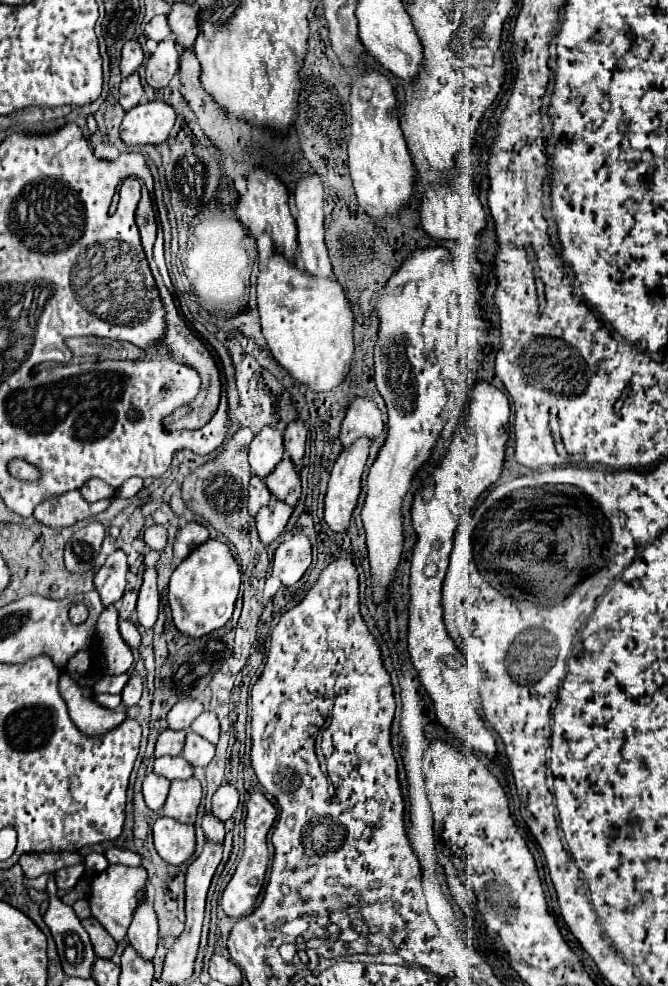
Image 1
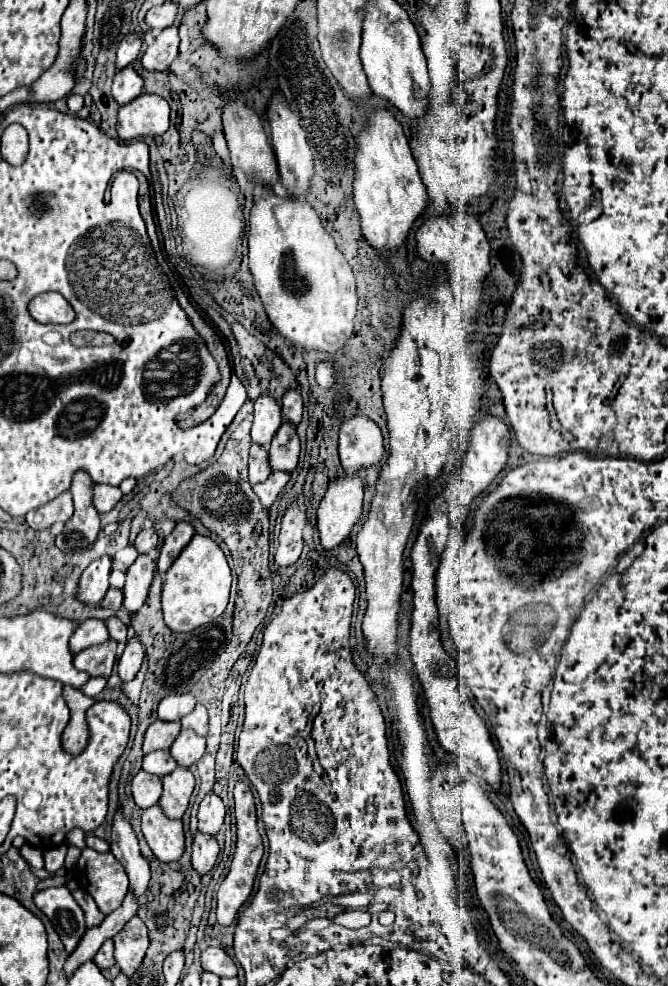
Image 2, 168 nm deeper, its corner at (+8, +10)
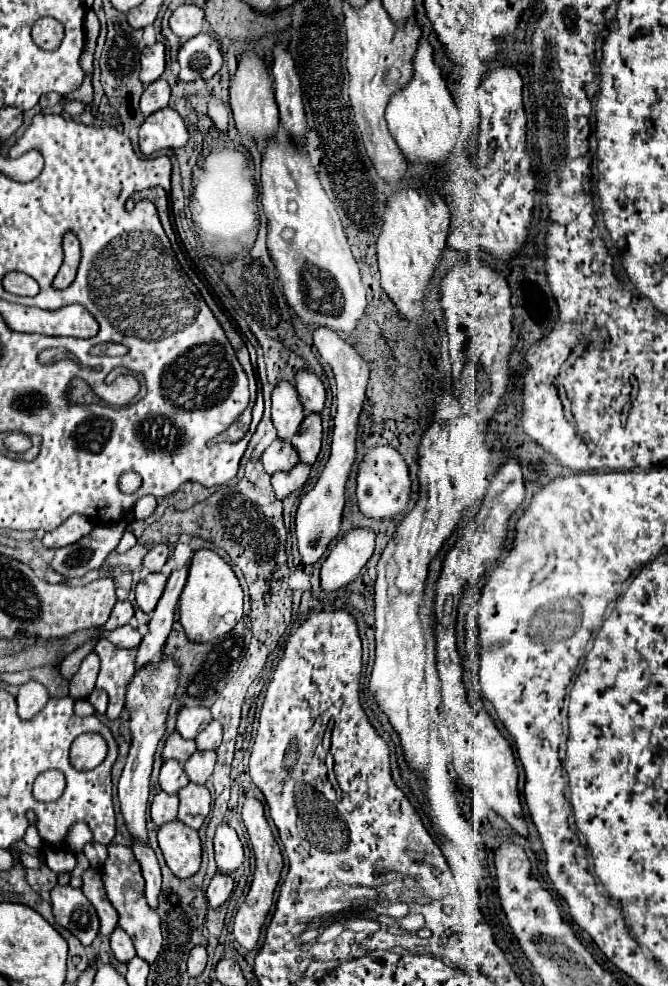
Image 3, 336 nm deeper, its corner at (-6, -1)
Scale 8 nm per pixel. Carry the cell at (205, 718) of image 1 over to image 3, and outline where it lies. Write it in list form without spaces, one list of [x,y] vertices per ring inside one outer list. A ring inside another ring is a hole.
[[[212,720],[198,736],[196,736],[196,744],[198,750],[216,750],[222,742],[222,724]]]

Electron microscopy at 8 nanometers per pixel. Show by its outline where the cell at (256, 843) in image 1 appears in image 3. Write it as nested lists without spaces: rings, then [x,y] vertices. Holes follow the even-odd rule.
[[[248,798],[242,806],[242,820],[246,824],[246,830],[248,830],[248,836],[250,836],[250,844],[252,844],[252,850],[254,850],[254,878],[252,878],[252,884],[250,884],[250,890],[244,898],[244,902],[240,904],[238,908],[238,914],[234,918],[234,938],[248,950],[252,950],[256,944],[258,944],[258,938],[260,938],[260,930],[262,930],[262,924],[266,920],[266,914],[270,912],[270,906],[272,906],[272,900],[274,900],[274,888],[280,880],[280,872],[282,872],[282,854],[280,854],[280,848],[274,840],[274,834],[270,830],[270,824],[264,816],[264,804],[258,800],[258,798]]]

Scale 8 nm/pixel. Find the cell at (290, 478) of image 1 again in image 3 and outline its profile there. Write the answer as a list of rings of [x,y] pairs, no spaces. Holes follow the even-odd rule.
[[[308,414],[304,422],[300,424],[300,430],[292,438],[292,446],[298,452],[298,460],[306,464],[314,464],[318,452],[320,452],[320,440],[322,440],[322,422],[320,414]]]

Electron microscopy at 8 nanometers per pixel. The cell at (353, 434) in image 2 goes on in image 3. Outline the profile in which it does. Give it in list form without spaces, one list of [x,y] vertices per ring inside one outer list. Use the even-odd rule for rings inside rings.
[[[378,444],[378,446],[370,448],[366,452],[366,456],[362,458],[362,462],[358,464],[356,496],[358,496],[360,510],[372,520],[392,518],[406,510],[408,494],[410,494],[410,478],[408,478],[408,466],[406,466],[402,454],[388,444],[384,444],[384,446]]]

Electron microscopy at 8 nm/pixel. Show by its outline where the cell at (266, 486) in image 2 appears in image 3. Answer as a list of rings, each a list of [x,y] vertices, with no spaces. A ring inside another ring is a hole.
[[[298,462],[290,472],[280,472],[280,474],[272,474],[272,488],[276,492],[278,500],[284,500],[286,496],[290,496],[294,490],[302,488],[304,482],[308,480],[310,474],[310,466]]]

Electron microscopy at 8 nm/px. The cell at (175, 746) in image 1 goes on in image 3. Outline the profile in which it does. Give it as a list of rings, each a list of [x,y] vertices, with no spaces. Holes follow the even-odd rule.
[[[172,732],[164,744],[164,750],[162,750],[162,760],[178,760],[178,762],[186,762],[192,754],[196,752],[196,742],[194,740],[186,740],[182,738],[178,732]]]

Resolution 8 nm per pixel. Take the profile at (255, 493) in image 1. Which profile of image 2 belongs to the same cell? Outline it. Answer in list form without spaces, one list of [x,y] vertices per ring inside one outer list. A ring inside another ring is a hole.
[[[252,443],[250,447],[250,483],[256,485],[270,475],[270,459],[266,455],[266,449],[258,443]]]

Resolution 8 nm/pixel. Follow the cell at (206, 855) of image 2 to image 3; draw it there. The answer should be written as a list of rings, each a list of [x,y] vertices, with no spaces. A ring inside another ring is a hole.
[[[216,872],[214,878],[210,880],[208,888],[206,888],[206,898],[210,902],[212,908],[218,908],[232,892],[234,888],[234,880],[230,874],[222,874],[222,872]]]

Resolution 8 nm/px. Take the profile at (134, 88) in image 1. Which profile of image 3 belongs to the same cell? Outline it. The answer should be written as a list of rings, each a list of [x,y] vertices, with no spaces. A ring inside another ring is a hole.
[[[158,78],[156,82],[152,82],[150,86],[146,86],[144,94],[140,96],[140,112],[144,116],[150,116],[154,114],[156,110],[160,108],[166,108],[168,106],[168,100],[170,100],[170,88],[168,88],[168,82]]]

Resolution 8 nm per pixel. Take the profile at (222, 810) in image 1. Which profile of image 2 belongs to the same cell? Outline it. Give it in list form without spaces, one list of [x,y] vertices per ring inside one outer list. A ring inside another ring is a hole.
[[[214,793],[206,795],[198,807],[198,831],[216,837],[216,833],[224,823],[224,815],[226,815],[226,807],[222,799]]]

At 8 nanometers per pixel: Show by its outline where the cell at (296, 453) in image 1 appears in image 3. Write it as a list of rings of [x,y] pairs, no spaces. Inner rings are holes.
[[[300,370],[296,374],[296,390],[300,394],[300,402],[306,414],[320,414],[326,400],[326,390],[316,374],[310,370]]]

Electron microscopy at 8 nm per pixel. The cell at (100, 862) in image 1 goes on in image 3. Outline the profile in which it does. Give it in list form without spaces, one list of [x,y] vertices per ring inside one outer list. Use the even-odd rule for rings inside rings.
[[[84,822],[74,824],[74,826],[70,828],[70,832],[68,832],[68,840],[66,840],[68,848],[70,848],[72,852],[80,854],[80,852],[84,850],[82,846],[86,846],[88,842],[92,842],[92,832],[90,832],[90,828],[88,828]]]

